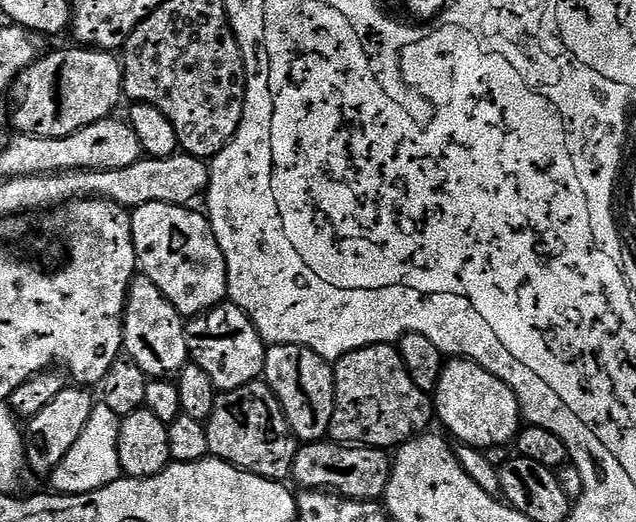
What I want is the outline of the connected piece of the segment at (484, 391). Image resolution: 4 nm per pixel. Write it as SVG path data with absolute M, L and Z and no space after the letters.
M460 358L450 359L441 372L435 393L435 416L445 423L444 431L454 441L482 450L512 445L523 427L521 407L511 389L483 366Z

